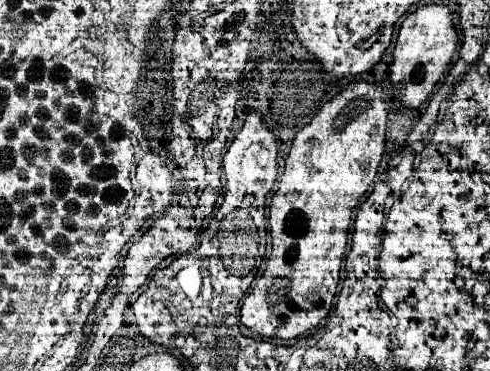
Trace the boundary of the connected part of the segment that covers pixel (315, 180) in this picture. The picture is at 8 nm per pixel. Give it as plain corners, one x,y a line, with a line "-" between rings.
358,81
346,85
342,93
324,103
320,113
302,131
296,133
278,189
270,201
268,221
272,255
262,277
256,281
240,309
240,323
256,335
294,339
300,337
306,329
316,327
328,315
338,287
338,273
346,251
352,211
362,195
370,189
384,153
386,113
388,105
382,99
382,89
366,81

